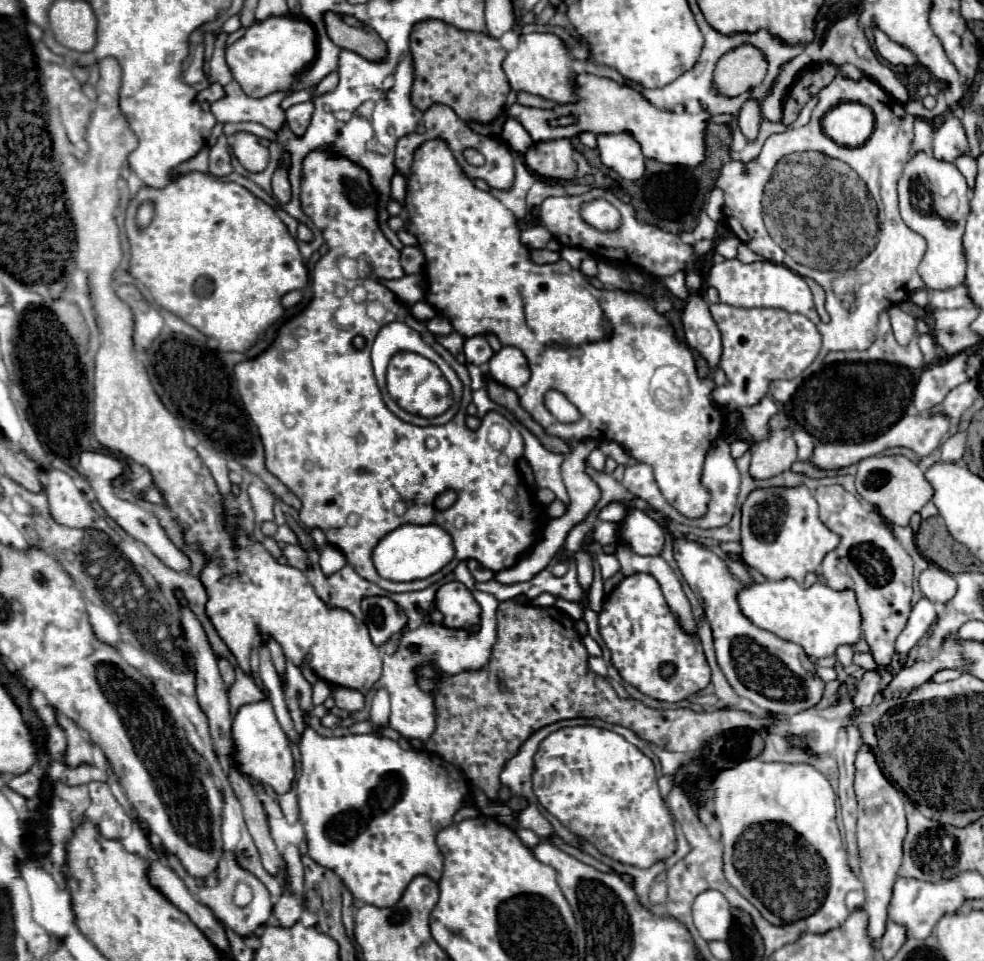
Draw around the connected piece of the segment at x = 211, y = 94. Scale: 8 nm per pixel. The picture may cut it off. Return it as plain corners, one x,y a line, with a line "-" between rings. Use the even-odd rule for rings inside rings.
212,84
198,94
198,100
206,100
206,102
216,102
220,98
224,98
224,86
220,84

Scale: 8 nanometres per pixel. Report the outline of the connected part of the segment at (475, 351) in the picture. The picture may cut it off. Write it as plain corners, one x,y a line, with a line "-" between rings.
474,336
464,342
464,356
466,356
466,362
470,364
476,364
476,366
486,364
492,358
492,354
494,352
484,336

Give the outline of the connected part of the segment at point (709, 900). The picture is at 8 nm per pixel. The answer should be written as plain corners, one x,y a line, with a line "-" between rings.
718,890
702,892
692,906
694,926
704,940
726,940
732,924
730,904

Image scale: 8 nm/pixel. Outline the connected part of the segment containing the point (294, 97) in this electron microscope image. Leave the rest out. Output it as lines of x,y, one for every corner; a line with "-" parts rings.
312,86
312,88
309,88
308,90
296,91
291,93
282,101
282,104
281,104
282,109
287,110
289,107
295,104
310,100
312,97
312,94
314,94
315,89
316,89
316,86

